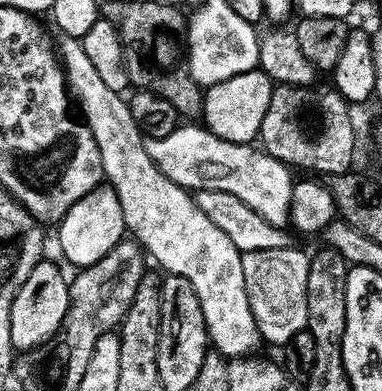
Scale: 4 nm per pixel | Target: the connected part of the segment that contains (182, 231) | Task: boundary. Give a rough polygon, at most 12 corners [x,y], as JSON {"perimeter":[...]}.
{"perimeter":[[81,41],[60,61],[129,237],[196,288],[213,349],[262,333],[243,251],[168,180]]}

